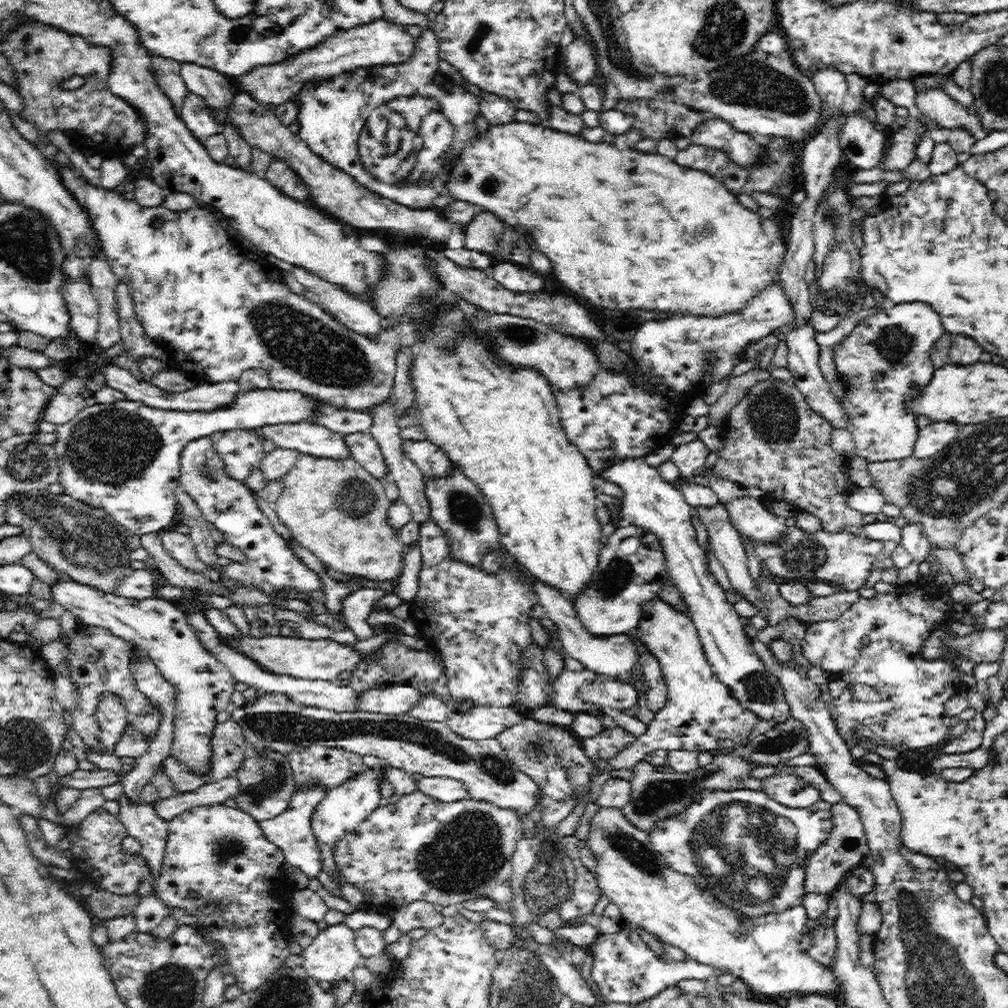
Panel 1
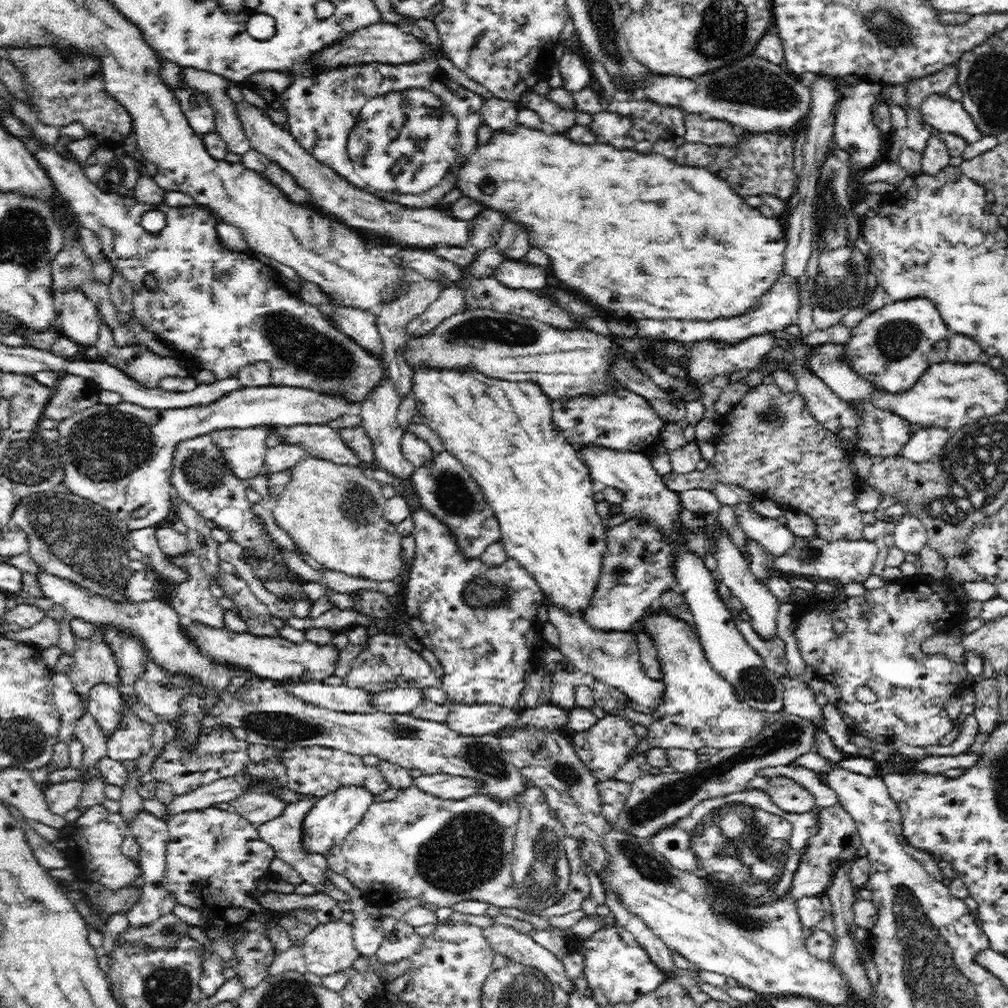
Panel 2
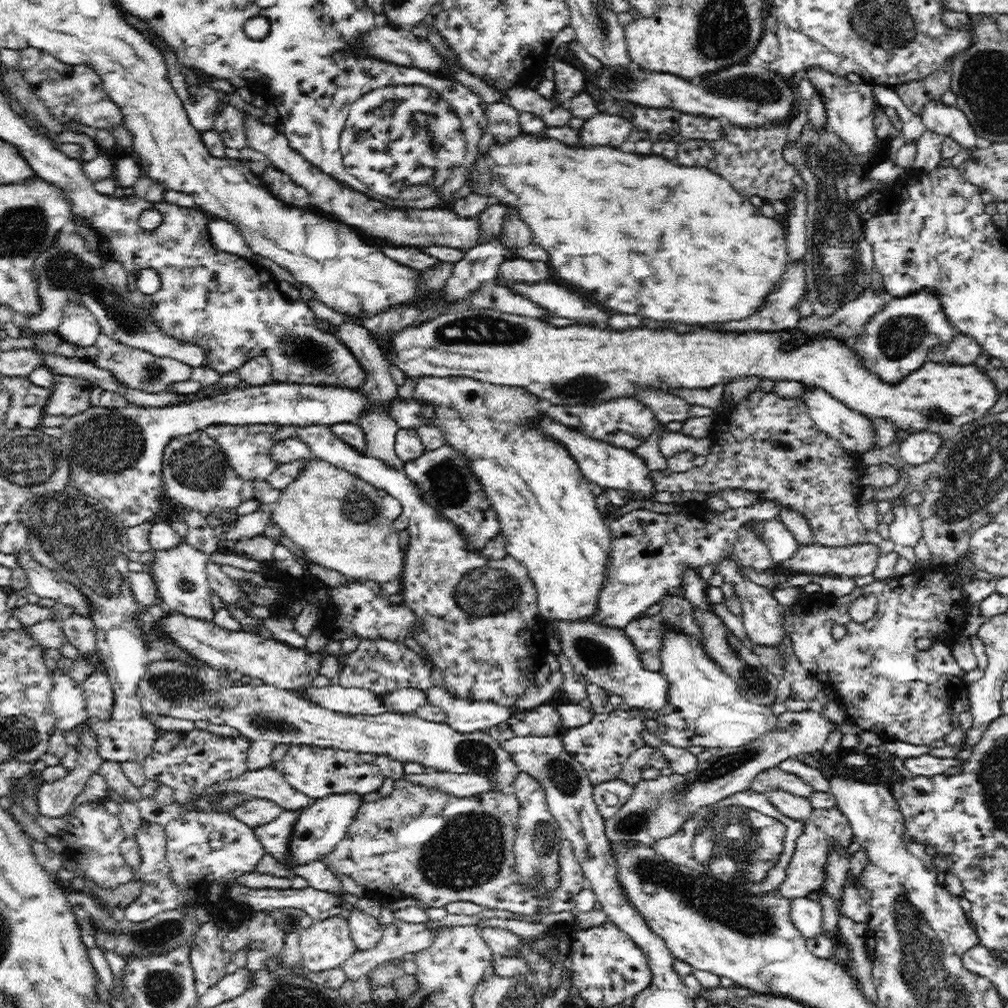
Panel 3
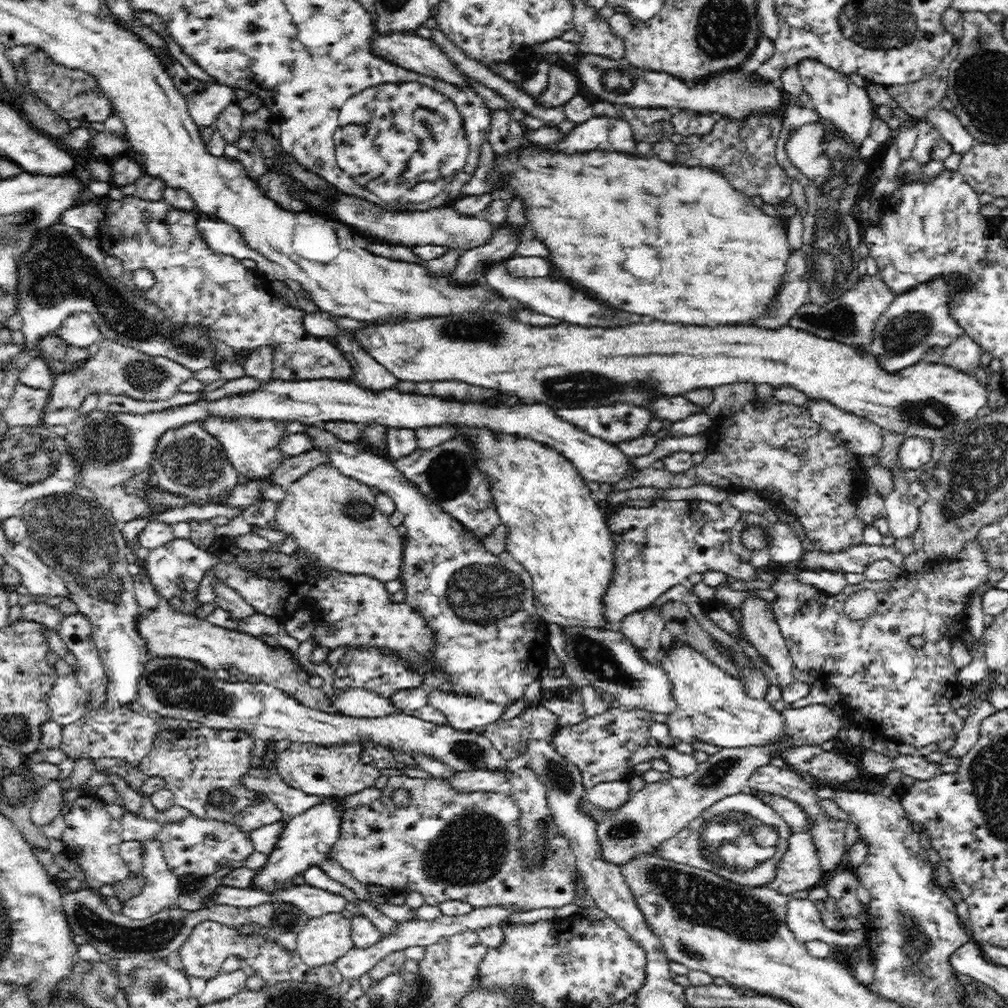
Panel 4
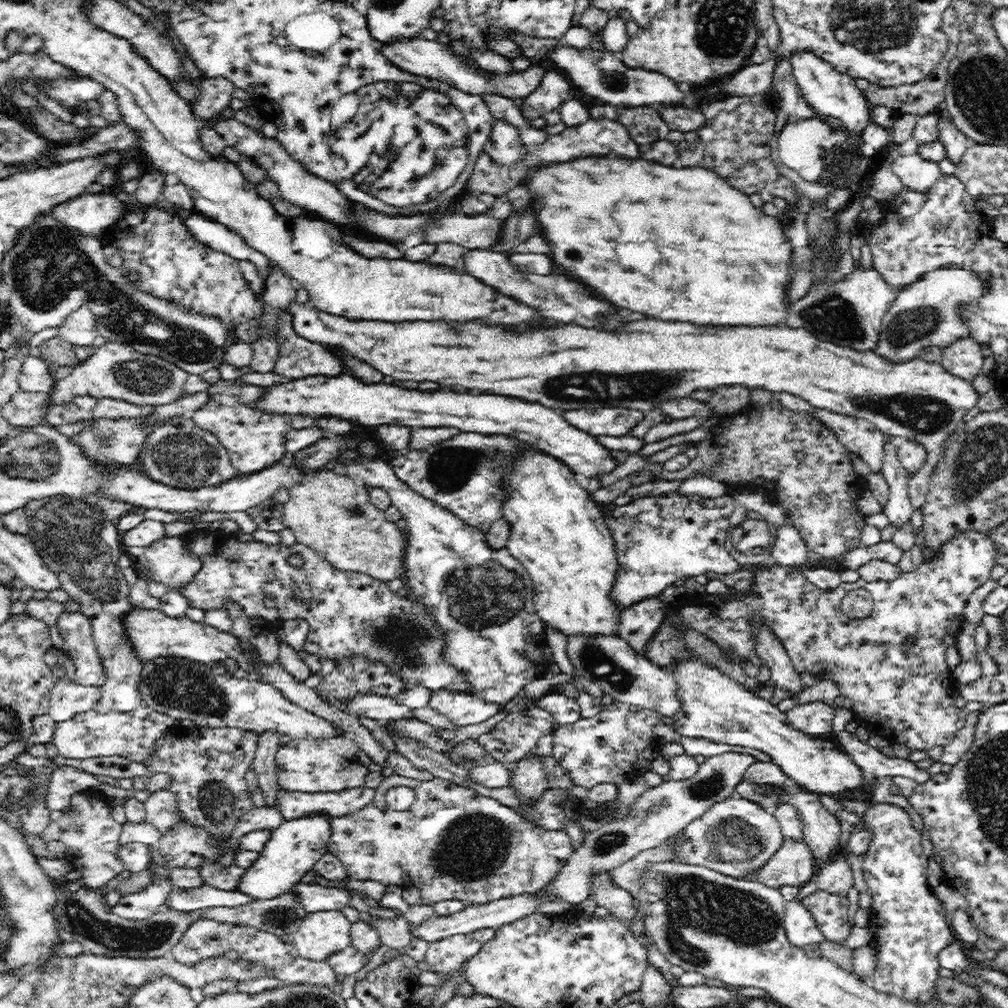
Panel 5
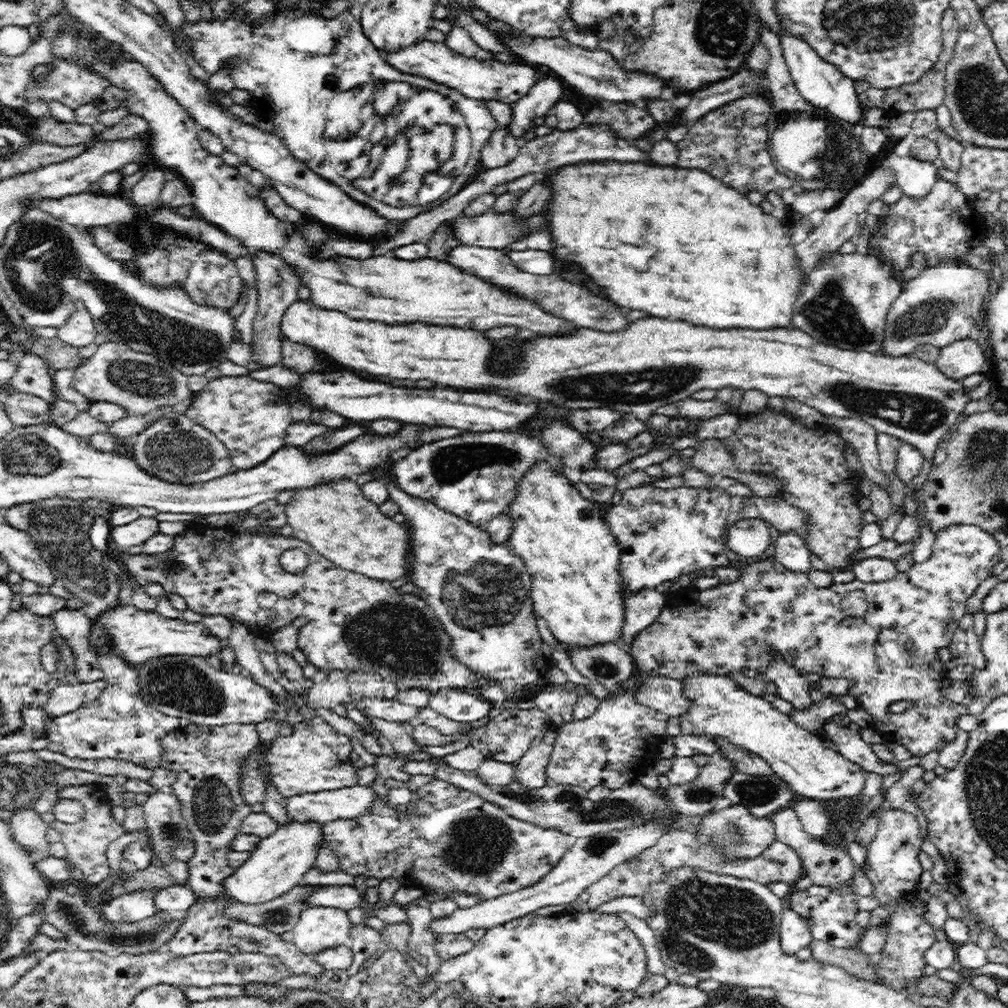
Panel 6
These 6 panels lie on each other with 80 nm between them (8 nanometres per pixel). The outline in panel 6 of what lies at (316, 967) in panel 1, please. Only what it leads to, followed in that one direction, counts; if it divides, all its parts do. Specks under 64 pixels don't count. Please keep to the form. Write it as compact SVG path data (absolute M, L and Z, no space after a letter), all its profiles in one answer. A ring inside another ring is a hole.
M306 905L291 931L298 950L313 957L340 945L348 945L352 927L348 914L341 908Z

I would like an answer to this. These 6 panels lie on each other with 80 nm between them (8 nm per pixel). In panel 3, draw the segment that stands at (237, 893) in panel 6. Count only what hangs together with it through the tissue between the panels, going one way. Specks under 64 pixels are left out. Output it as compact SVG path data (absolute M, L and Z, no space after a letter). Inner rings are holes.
M334 792L324 798L315 799L315 802L300 816L300 822L296 823L291 844L293 860L310 862L310 860L321 860L326 854L330 854L347 835L351 824L356 822L358 812L366 804L364 795L366 794L359 792Z

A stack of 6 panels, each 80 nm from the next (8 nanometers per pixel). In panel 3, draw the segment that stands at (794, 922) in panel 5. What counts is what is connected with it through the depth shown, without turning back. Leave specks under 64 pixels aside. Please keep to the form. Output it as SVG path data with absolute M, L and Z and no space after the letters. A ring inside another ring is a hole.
M810 898L791 899L791 919L804 937L820 934L822 930L822 905Z

